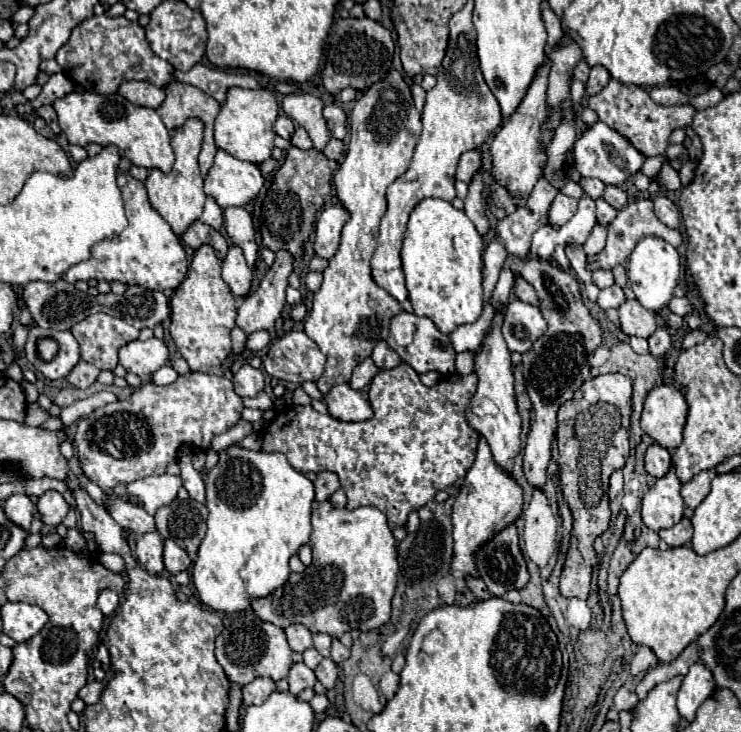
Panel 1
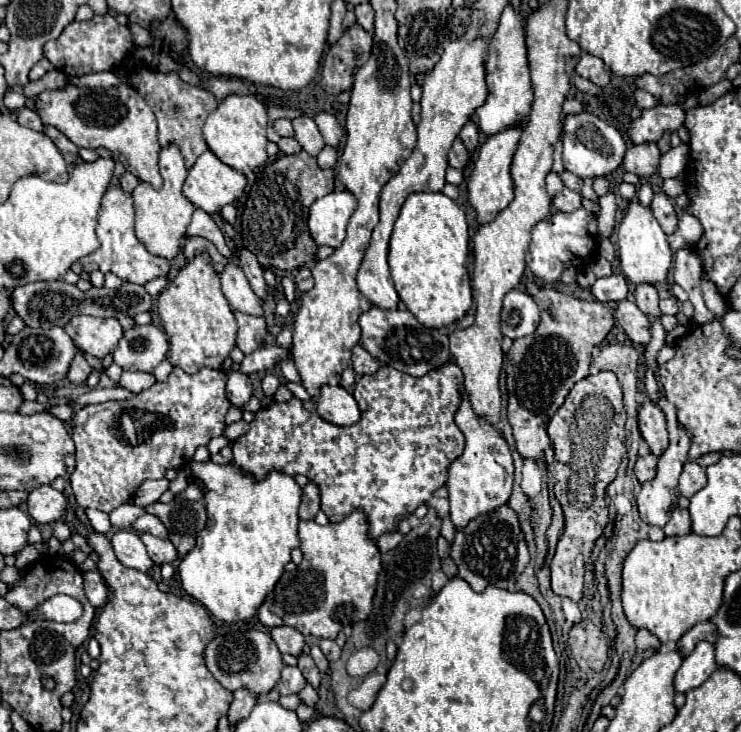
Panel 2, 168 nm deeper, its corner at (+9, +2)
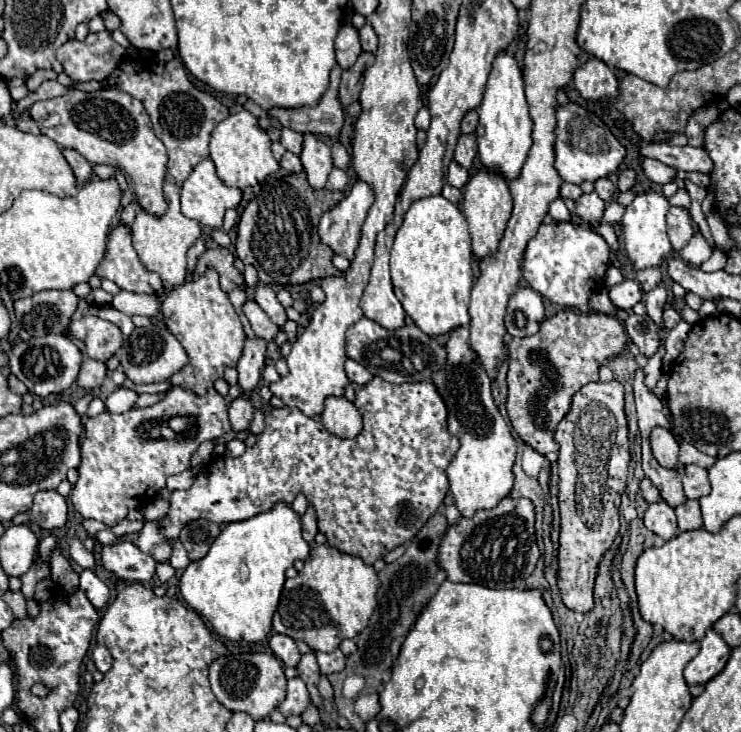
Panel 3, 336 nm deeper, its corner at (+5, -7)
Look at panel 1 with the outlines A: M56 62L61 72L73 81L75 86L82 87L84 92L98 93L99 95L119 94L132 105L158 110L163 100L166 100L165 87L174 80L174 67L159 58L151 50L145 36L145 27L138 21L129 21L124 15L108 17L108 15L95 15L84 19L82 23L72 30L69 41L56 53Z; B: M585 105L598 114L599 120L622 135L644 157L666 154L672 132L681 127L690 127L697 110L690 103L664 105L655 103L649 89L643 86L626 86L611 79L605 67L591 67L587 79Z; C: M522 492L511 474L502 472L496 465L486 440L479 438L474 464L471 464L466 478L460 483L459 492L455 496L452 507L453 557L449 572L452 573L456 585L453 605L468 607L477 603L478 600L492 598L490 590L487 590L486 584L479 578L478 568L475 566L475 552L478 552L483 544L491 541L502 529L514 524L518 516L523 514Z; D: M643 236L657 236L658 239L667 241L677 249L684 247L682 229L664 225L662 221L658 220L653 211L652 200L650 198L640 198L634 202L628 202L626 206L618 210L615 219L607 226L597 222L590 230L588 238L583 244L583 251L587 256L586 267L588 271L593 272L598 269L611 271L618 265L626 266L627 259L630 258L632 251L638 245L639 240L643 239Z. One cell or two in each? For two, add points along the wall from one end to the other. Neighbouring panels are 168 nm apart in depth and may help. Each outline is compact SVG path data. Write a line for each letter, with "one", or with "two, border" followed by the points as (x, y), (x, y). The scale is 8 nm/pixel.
A: two, border (164, 90), (146, 80), (126, 80), (117, 89), (117, 93)
B: two, border (610, 77), (600, 90), (585, 99)
C: two, border (478, 578), (470, 577), (466, 581), (469, 590), (478, 599)
D: two, border (607, 226), (604, 245), (595, 254), (587, 257)

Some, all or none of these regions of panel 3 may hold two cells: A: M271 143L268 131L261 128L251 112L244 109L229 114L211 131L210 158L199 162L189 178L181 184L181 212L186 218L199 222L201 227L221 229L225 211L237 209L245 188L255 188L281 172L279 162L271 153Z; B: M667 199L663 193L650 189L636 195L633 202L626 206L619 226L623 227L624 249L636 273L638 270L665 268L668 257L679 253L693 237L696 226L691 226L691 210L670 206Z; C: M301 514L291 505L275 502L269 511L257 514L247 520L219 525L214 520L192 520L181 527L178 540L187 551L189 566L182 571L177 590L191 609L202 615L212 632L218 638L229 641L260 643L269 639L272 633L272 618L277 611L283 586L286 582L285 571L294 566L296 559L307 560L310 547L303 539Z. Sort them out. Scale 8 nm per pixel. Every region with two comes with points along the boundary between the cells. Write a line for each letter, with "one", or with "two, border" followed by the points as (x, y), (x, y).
A: two, border (210, 158), (216, 173), (228, 185), (236, 186), (242, 191)
B: two, border (670, 206), (665, 214), (666, 234), (674, 253)
C: two, border (222, 525), (220, 532), (213, 539), (206, 554), (190, 561)

